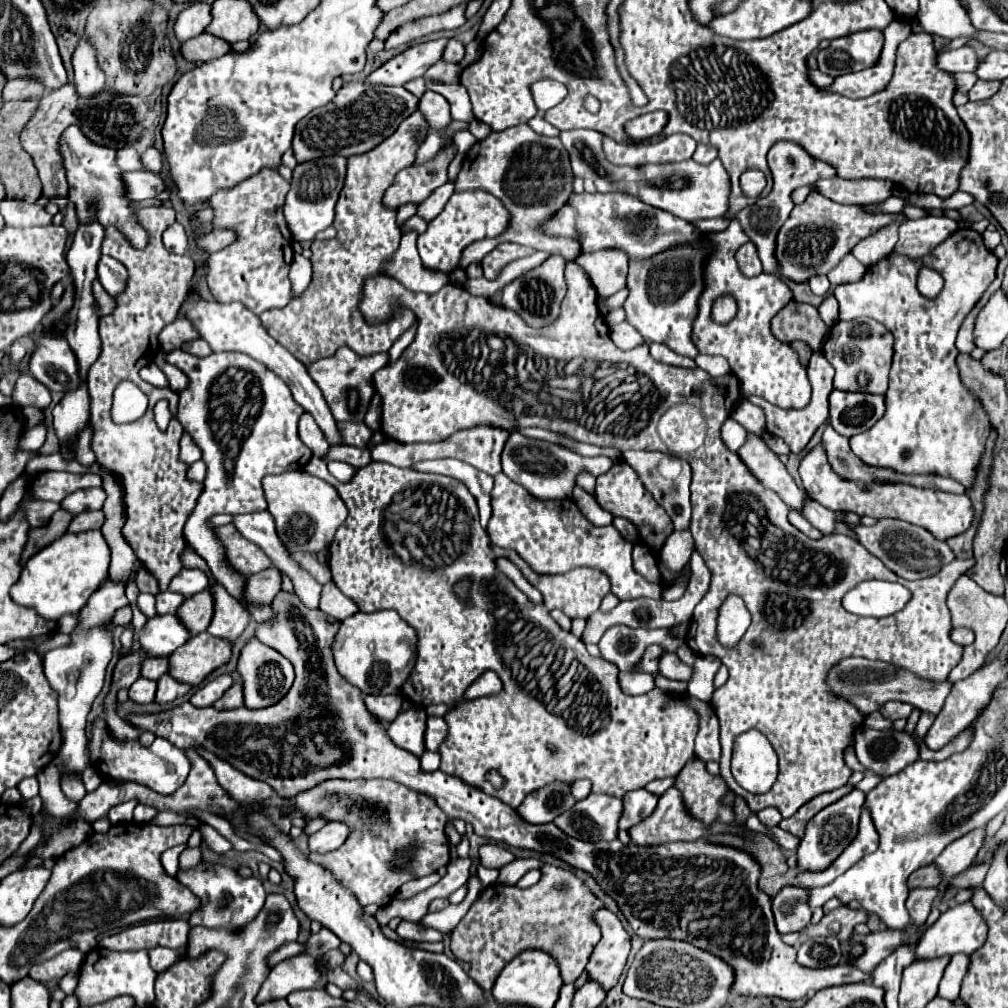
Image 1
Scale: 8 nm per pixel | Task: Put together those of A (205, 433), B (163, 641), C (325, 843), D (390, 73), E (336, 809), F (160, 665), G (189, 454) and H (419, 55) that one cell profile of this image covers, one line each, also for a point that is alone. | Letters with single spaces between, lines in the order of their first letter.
A
B
C
D H
E
F
G

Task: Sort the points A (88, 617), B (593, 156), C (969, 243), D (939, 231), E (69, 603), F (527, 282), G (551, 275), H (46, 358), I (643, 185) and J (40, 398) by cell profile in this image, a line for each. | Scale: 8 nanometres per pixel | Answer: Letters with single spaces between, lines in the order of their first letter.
A
B I
C
D
E
F G
H
J

